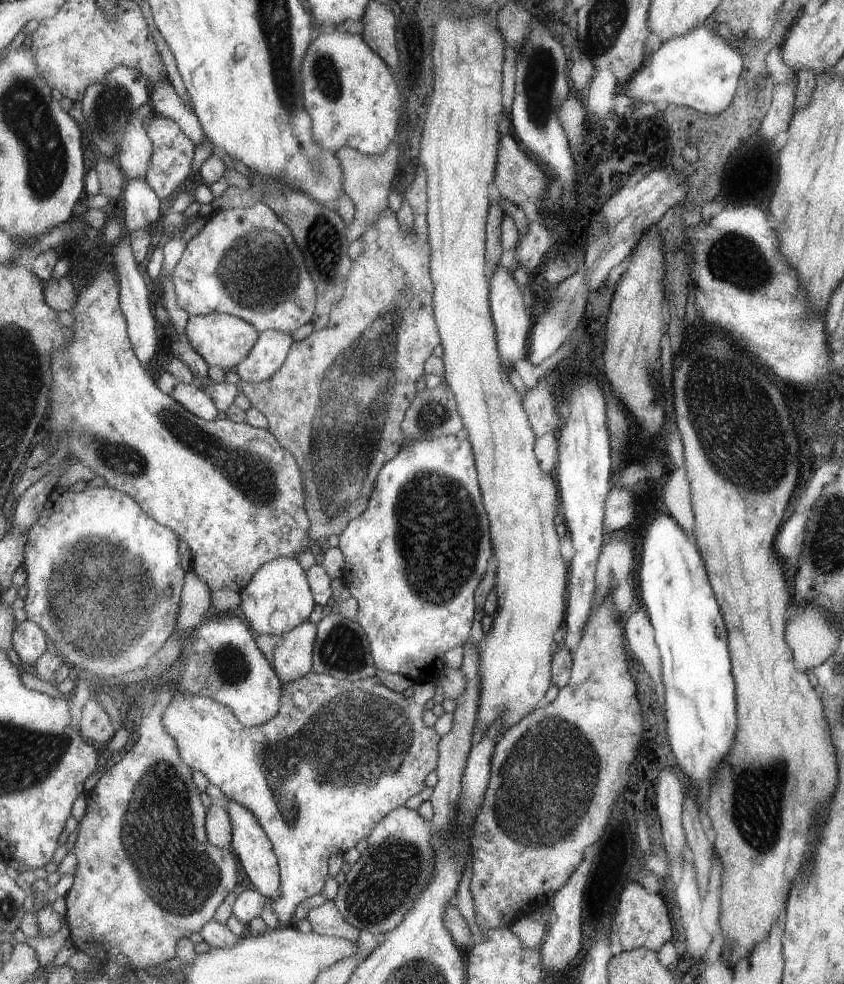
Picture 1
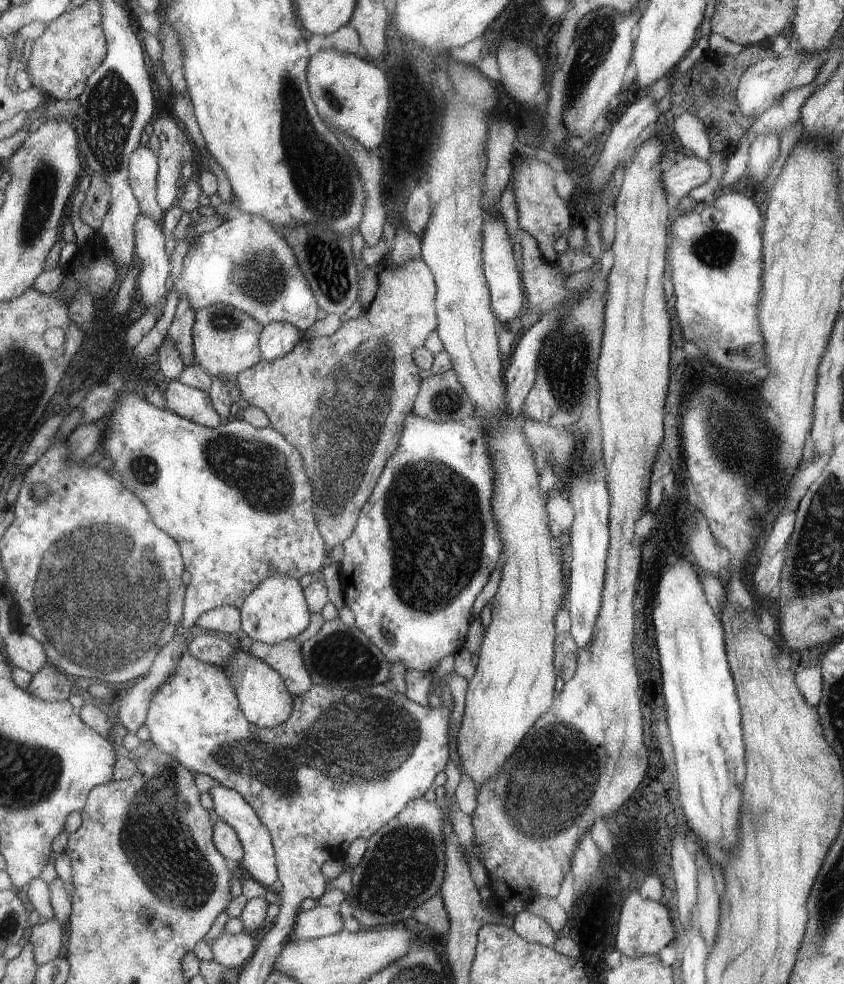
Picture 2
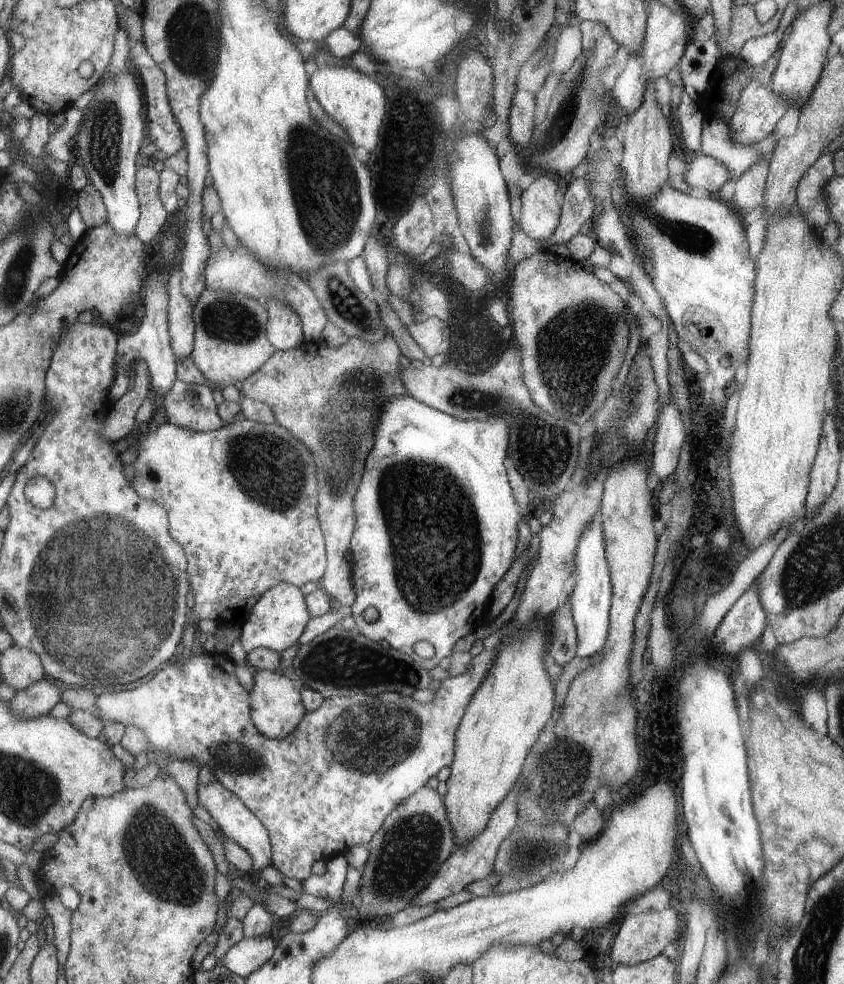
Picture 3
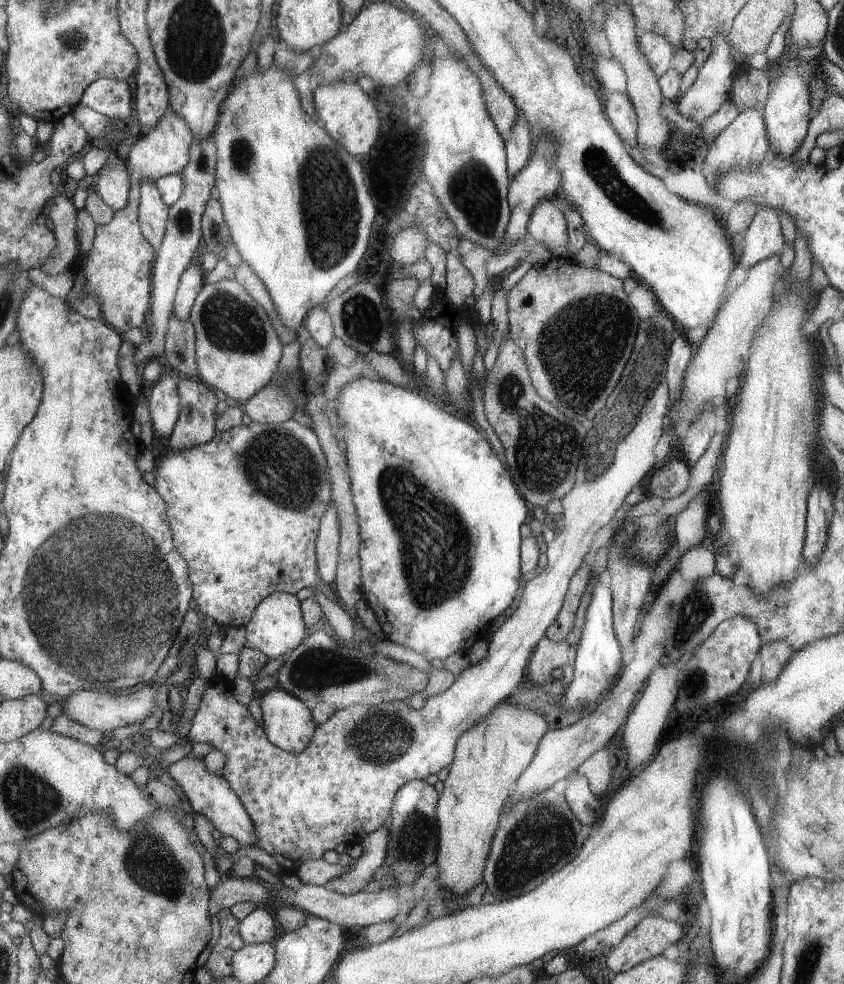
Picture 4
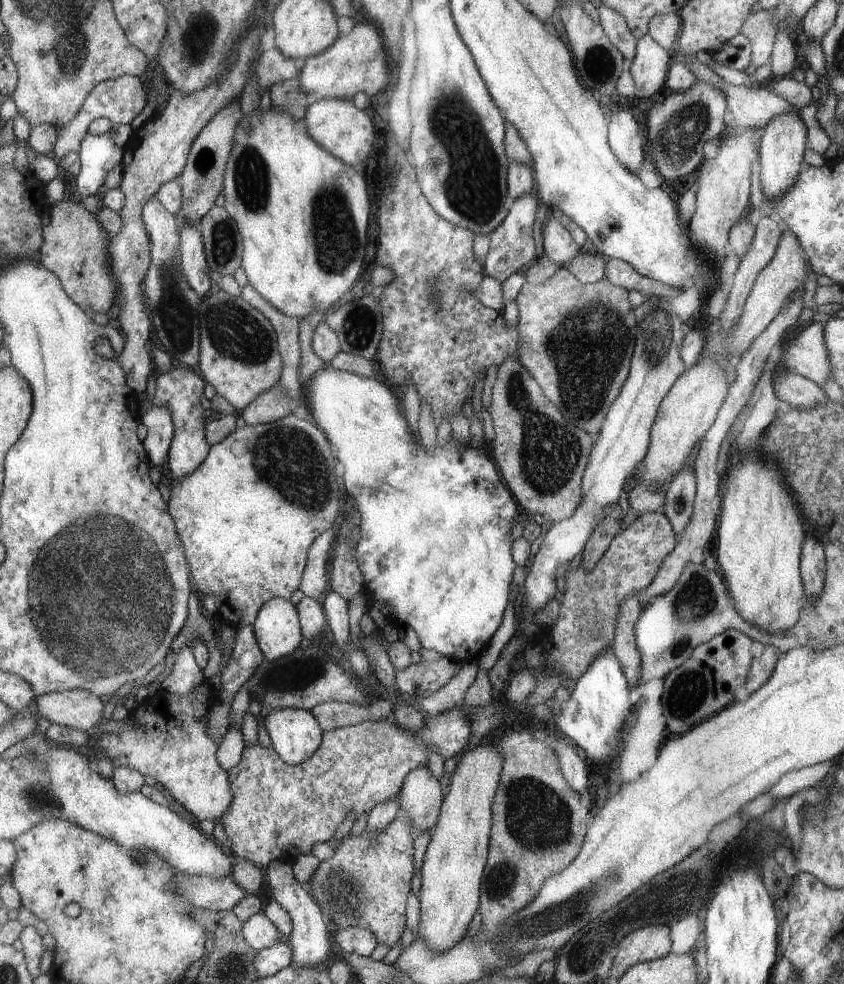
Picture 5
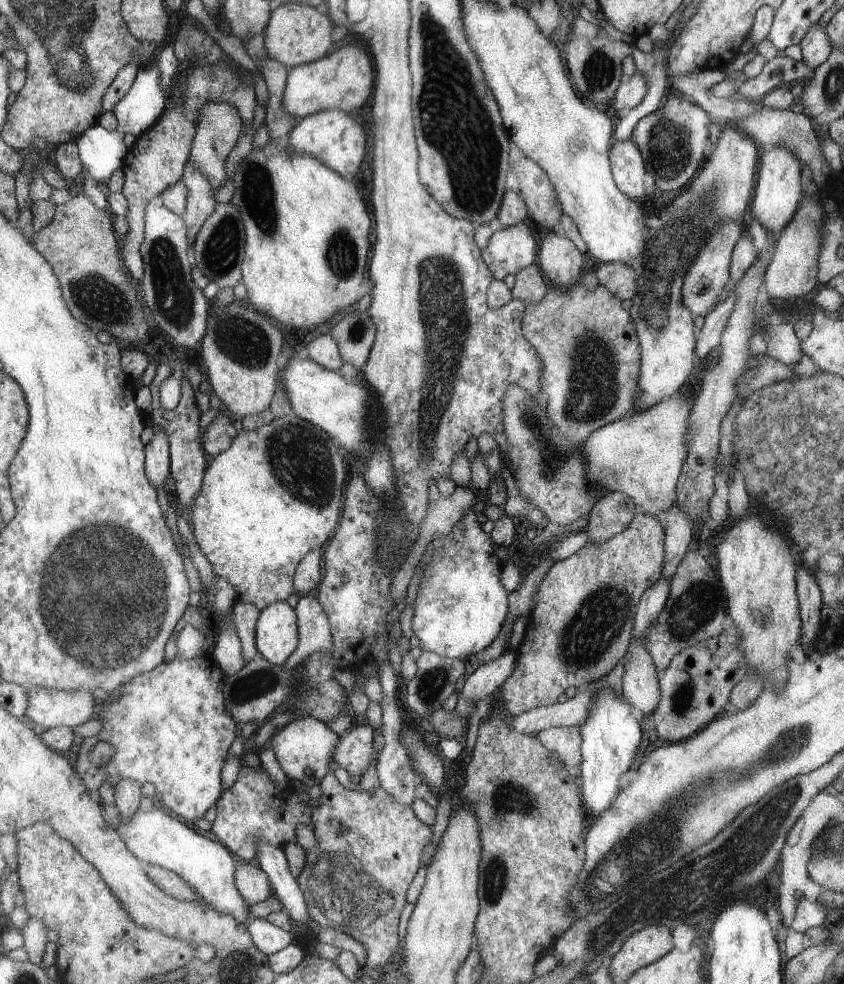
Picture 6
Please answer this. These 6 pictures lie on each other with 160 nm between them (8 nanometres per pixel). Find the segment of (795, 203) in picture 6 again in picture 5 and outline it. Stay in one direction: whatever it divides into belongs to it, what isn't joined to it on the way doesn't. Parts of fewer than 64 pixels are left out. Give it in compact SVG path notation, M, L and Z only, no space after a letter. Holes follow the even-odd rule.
M793 108L788 113L771 117L766 124L764 135L757 147L759 156L756 163L761 192L765 197L777 199L796 182L797 175L804 165L805 149L808 147L805 135L805 126L797 110Z

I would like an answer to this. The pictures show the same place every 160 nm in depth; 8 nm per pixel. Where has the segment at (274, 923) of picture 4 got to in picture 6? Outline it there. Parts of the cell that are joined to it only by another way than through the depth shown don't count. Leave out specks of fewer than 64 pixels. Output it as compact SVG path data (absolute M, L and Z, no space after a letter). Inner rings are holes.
M267 919L252 920L248 929L255 944L268 955L287 948L293 942L288 930L271 924Z

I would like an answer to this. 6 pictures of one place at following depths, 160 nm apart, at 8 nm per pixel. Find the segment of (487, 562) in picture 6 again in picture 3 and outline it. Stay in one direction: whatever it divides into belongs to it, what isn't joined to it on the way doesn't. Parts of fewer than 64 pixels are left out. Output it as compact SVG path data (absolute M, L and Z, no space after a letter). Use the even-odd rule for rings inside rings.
M411 394L393 395L380 408L375 434L376 444L366 460L366 469L363 478L360 480L360 487L355 498L357 526L350 548L352 552L352 579L354 580L357 598L351 605L352 615L356 620L359 633L378 643L387 642L391 648L419 659L421 666L430 672L433 672L433 669L445 656L451 658L451 652L461 638L475 632L477 624L487 616L487 612L490 612L493 592L495 592L497 584L505 578L518 556L521 506L515 500L515 493L513 494L513 488L509 484L507 468L503 462L509 455L510 432L510 422L505 417L491 416L483 420L464 421L418 401ZM421 640L429 642L434 647L435 654L430 659L419 658L413 650L413 646Z

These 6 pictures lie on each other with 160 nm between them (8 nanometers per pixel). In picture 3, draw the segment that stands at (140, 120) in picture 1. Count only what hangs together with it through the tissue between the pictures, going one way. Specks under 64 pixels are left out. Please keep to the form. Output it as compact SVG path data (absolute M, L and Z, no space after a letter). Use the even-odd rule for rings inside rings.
M143 162L138 167L136 189L142 213L135 234L146 244L163 231L171 214L165 208L160 195L160 166Z

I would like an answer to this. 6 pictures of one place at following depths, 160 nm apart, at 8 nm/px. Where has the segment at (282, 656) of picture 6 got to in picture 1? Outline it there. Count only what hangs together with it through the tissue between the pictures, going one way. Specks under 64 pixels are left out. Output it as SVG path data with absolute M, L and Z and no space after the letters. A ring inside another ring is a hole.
M285 557L276 558L261 567L240 595L240 613L246 616L259 635L287 634L308 621L317 606L308 572L301 568L299 561Z

